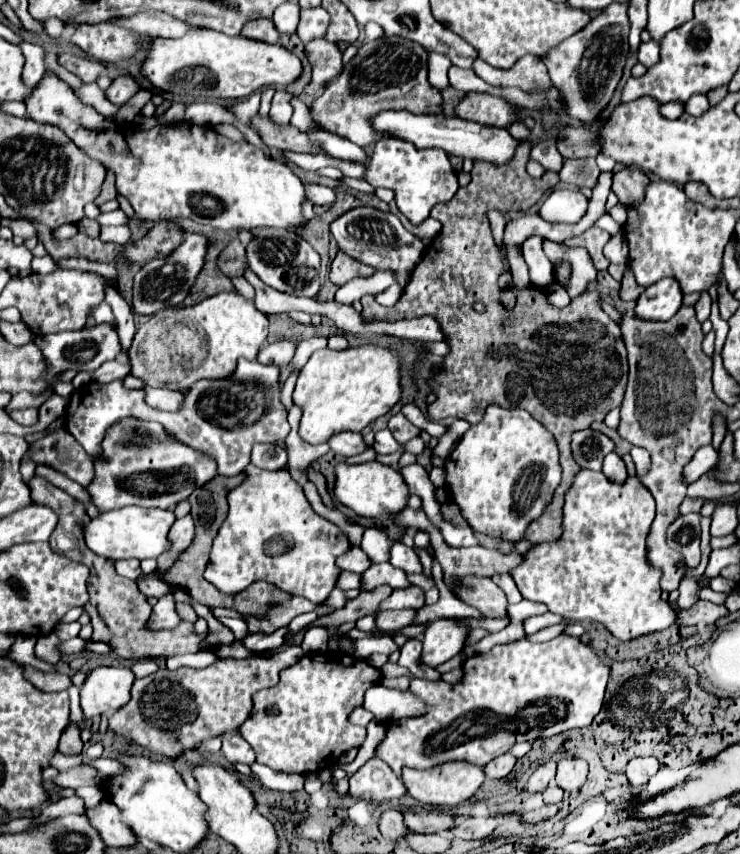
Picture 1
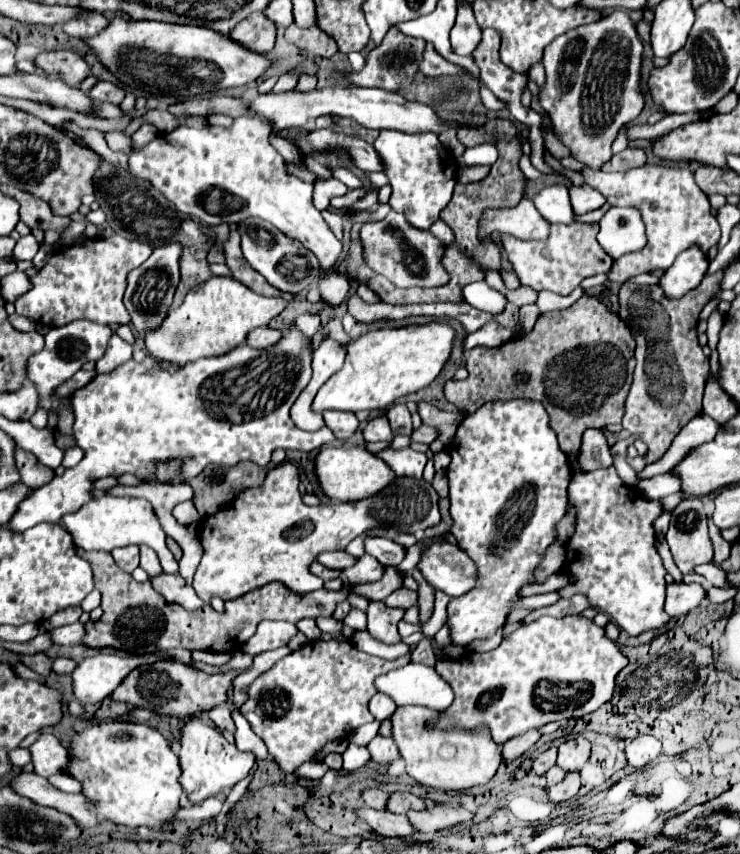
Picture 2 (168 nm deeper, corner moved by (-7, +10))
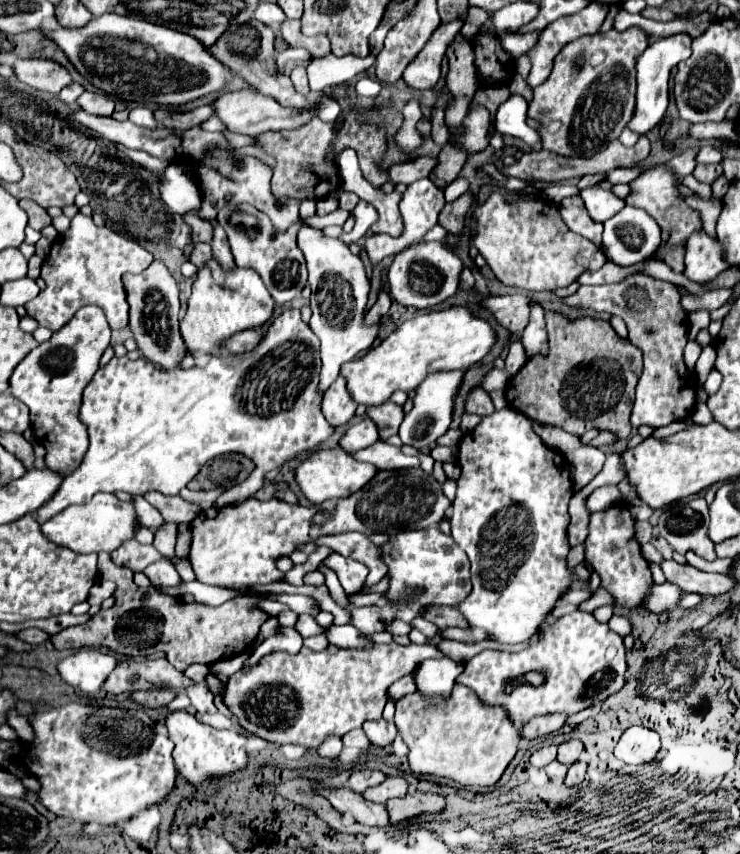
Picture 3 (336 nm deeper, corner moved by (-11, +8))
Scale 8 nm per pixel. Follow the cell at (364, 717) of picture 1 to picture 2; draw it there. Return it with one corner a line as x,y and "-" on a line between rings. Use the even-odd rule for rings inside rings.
376,693
376,695
372,697
372,701
370,701
370,713
372,713
378,721
390,717
394,711
396,711
396,705
394,705
394,701
392,701
390,697
384,697
382,693

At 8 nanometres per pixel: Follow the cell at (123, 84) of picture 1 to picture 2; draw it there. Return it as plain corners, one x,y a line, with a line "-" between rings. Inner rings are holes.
98,81
90,91
90,97
96,97
100,101
110,101
114,105
120,105
124,95
126,95
126,91
120,85
110,83
110,81

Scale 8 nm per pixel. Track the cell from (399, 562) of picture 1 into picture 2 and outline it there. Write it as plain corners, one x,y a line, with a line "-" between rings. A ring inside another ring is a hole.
366,537
366,553
376,557
382,565
390,567
390,565
400,565
404,561
406,549
392,541
392,539
384,539
384,537

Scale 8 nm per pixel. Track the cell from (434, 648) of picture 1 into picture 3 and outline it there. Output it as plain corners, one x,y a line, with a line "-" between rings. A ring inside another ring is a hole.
504,407
482,417
480,425
462,439
458,459
462,477
458,479
458,493
452,503
450,535
470,557
474,587
468,599
460,603
460,613
468,619
470,627
486,631
494,641
528,641
540,631
540,625
556,607
556,601
572,585
572,573
566,565
570,551
568,501
574,493
570,467
558,451
542,443
532,431
532,421
514,407

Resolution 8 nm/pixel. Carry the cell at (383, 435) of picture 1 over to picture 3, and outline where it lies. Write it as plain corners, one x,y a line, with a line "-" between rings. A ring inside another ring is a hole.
364,417
360,423
350,425
344,433
344,437
338,441
338,445
346,451
346,453
354,453
360,451
368,445
372,445
378,439
378,431
376,425
372,423
372,419

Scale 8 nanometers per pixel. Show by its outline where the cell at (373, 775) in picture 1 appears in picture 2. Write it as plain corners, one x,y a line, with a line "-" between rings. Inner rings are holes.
376,735
370,743
368,743
368,751
372,755
372,761
376,765
390,765
394,759
400,757
398,747
392,739
384,739
380,735

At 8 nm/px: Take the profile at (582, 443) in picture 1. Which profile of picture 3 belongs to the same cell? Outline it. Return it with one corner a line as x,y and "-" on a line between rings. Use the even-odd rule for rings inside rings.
534,421
532,429
538,431
538,435
544,439
544,443
548,443
548,447
564,453
564,457
570,465
570,471
572,471
574,489
576,487
582,489
584,485
588,485
602,471
606,455
598,447
582,445
576,435
566,433
560,427
540,425
540,423

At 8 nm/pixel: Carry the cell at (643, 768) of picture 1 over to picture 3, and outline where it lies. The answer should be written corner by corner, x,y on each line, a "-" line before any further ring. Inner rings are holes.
634,725
622,733
614,749
614,755
624,763
642,765
654,761
658,749
660,749
660,735
652,729

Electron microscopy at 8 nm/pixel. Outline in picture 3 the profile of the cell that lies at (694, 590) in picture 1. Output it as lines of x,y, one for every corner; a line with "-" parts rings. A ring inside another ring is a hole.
690,499
688,503
680,501
674,503
670,507
664,507
658,511
654,529
660,537
664,537
680,555
694,551
696,555
700,555
706,561
714,561
716,553
714,553
714,543
708,539
708,509
706,503
702,499

